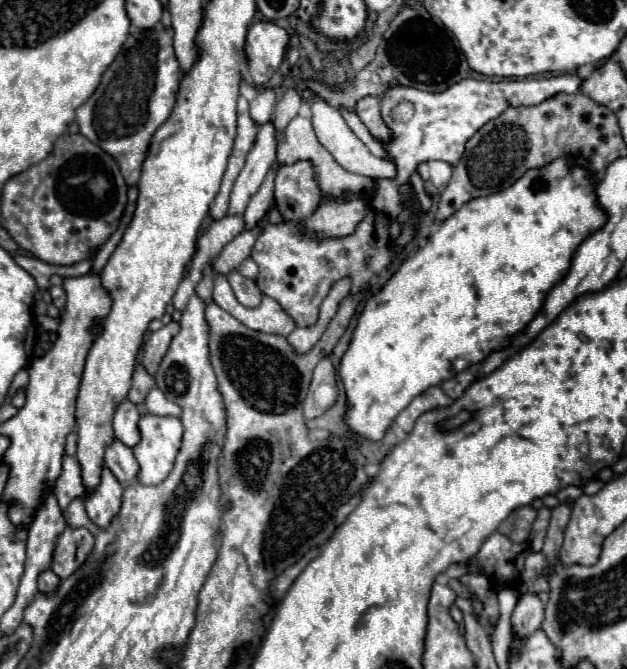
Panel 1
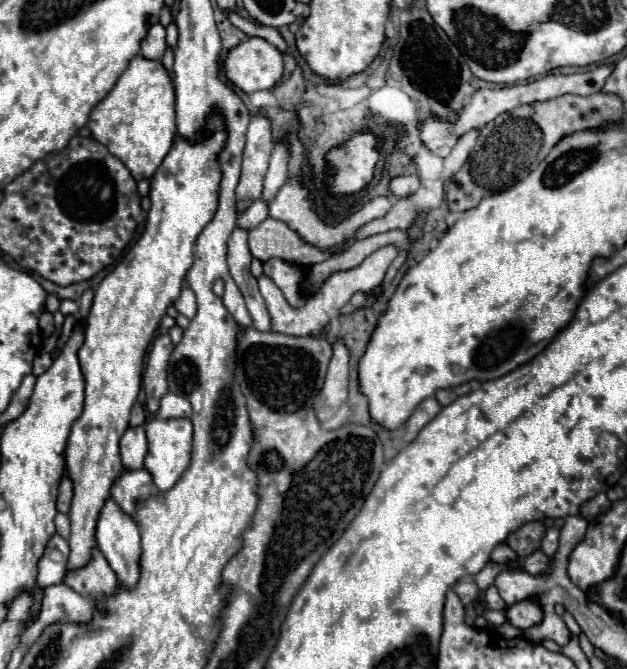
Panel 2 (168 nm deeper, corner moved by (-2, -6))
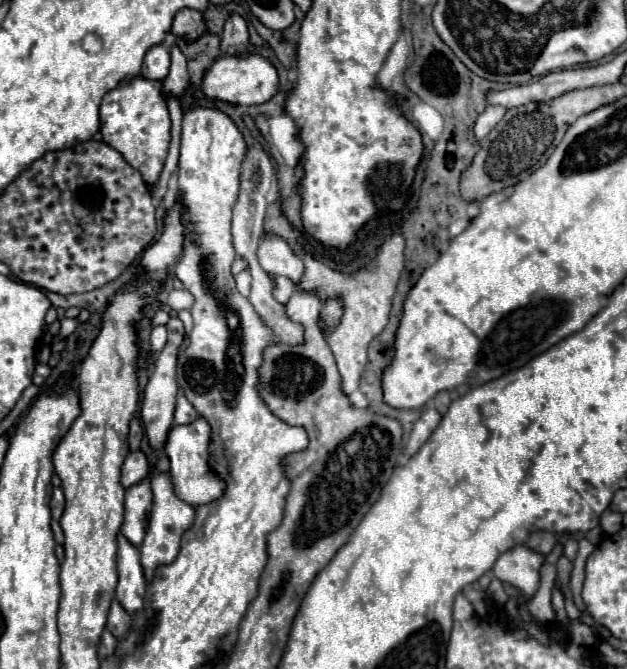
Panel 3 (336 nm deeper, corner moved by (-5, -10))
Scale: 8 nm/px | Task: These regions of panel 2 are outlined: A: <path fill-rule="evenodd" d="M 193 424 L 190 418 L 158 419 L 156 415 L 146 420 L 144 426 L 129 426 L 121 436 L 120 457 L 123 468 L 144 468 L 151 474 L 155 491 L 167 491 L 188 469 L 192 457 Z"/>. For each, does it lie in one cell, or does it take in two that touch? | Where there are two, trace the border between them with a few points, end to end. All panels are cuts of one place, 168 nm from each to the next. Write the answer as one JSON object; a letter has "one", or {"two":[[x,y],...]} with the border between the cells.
{"A":{"two":[[144,426],[147,451],[144,456],[143,467]]}}

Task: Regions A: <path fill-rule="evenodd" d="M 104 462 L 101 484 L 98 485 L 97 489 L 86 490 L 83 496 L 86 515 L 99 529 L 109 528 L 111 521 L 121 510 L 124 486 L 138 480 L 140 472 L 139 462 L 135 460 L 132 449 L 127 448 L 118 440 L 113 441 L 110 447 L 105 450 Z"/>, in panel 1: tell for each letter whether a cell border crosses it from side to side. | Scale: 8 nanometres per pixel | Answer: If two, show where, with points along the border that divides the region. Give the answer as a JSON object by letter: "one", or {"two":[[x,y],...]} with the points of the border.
{"A":{"two":[[105,465],[114,478],[123,486]]}}

